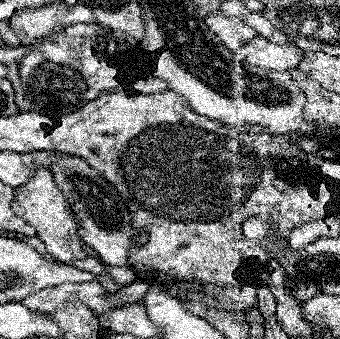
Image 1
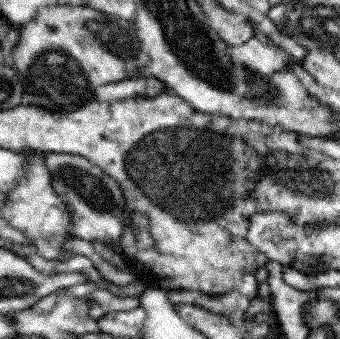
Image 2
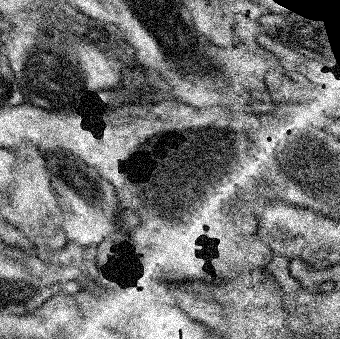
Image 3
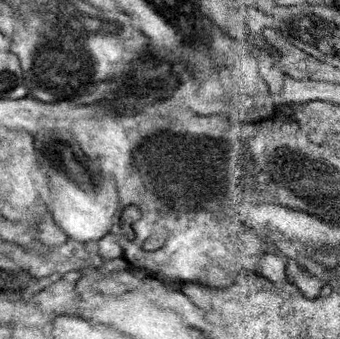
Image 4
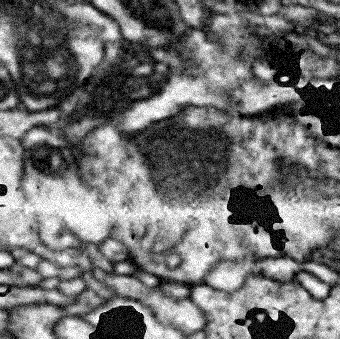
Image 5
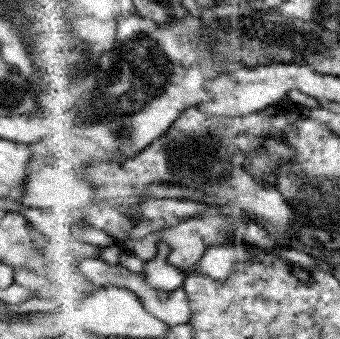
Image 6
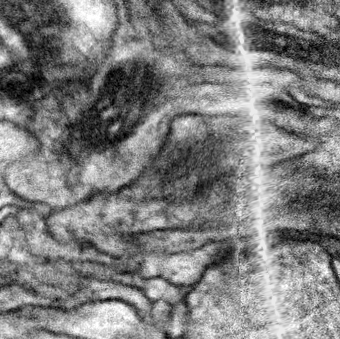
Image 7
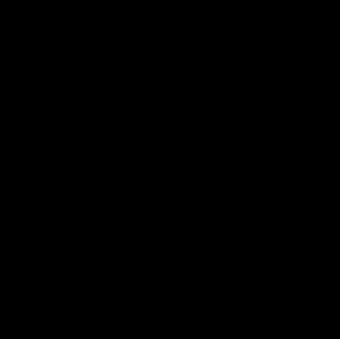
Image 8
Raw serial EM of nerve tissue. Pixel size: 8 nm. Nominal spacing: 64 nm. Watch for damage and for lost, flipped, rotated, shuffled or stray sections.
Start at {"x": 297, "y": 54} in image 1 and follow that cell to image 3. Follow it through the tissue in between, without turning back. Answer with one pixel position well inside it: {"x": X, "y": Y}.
{"x": 243, "y": 67}

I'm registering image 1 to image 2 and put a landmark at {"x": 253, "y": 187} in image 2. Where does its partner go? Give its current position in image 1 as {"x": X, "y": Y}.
{"x": 248, "y": 184}

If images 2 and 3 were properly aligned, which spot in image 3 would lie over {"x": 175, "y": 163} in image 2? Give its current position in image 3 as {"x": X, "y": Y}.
{"x": 177, "y": 170}

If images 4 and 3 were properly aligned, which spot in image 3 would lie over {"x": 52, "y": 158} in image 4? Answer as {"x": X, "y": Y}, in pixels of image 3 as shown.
{"x": 55, "y": 164}

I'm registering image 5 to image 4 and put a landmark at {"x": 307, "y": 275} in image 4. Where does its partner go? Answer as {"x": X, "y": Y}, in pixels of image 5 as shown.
{"x": 314, "y": 278}

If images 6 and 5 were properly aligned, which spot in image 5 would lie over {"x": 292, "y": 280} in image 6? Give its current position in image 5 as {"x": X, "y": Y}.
{"x": 303, "y": 288}

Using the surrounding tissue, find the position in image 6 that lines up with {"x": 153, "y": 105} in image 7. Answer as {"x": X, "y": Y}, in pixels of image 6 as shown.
{"x": 160, "y": 87}

